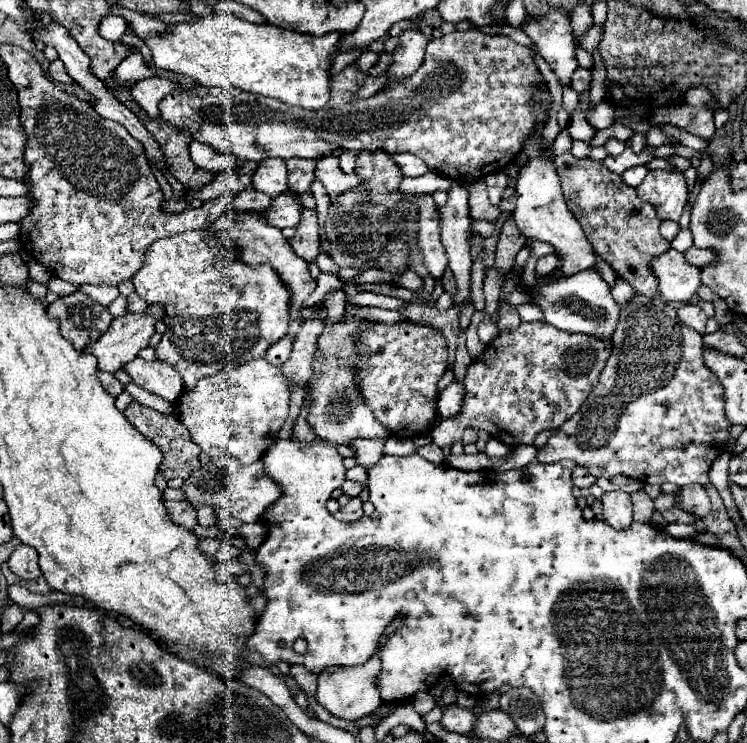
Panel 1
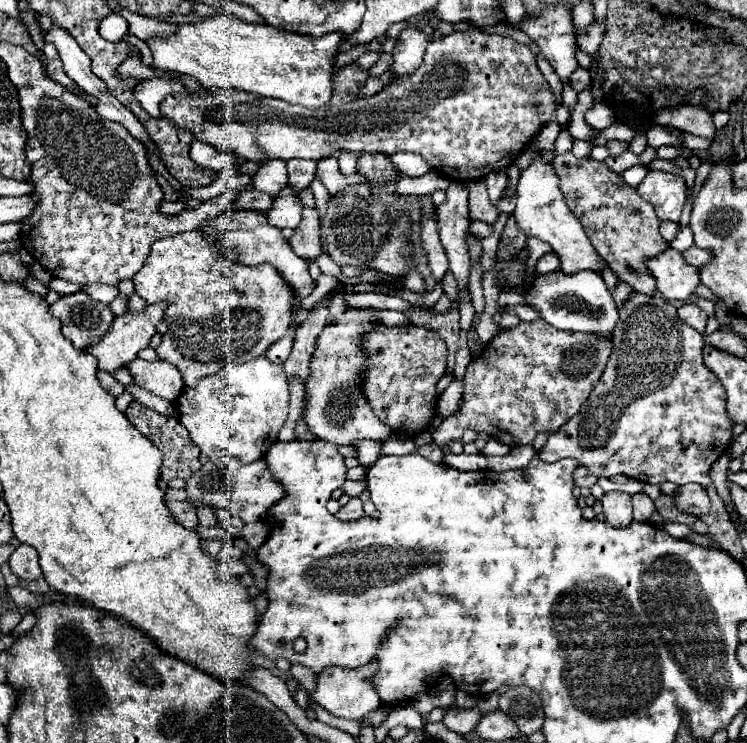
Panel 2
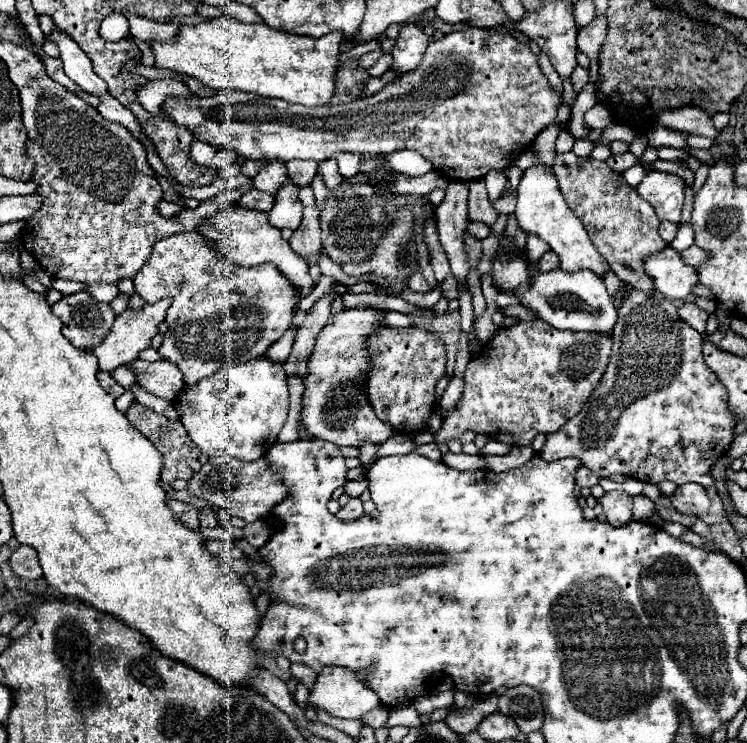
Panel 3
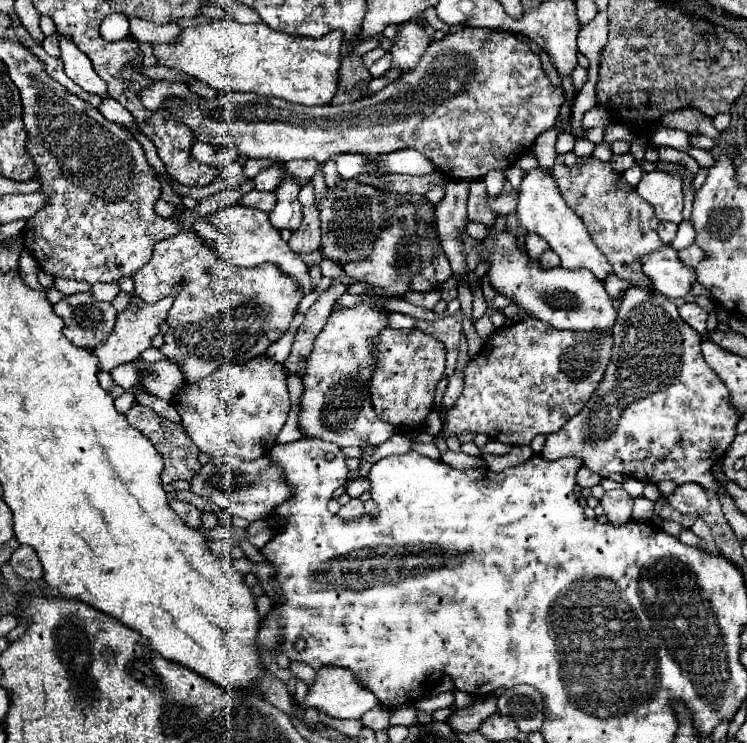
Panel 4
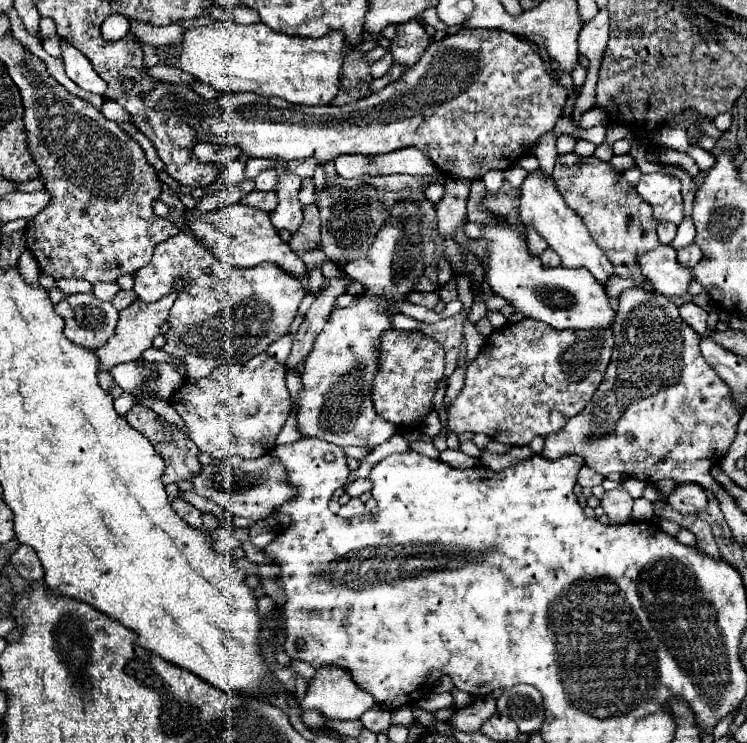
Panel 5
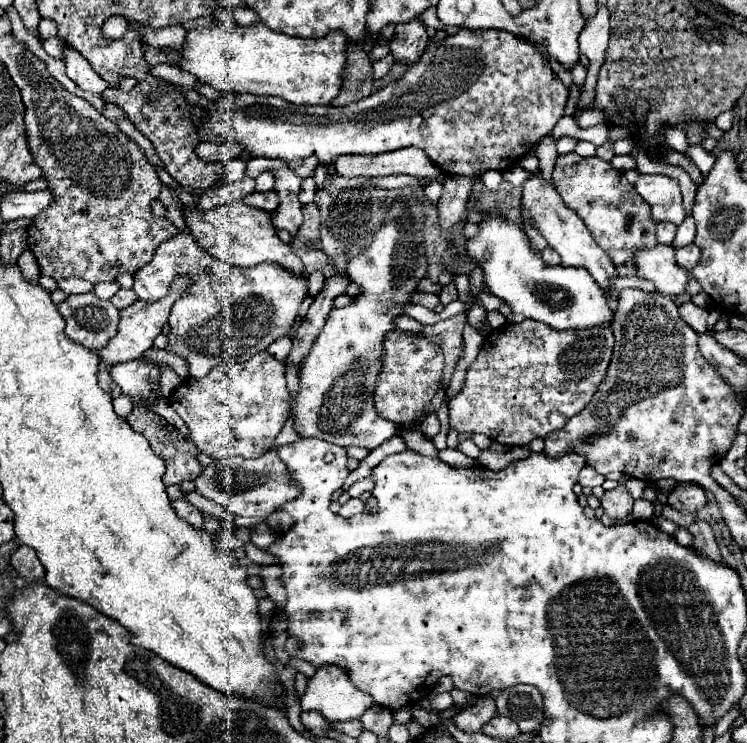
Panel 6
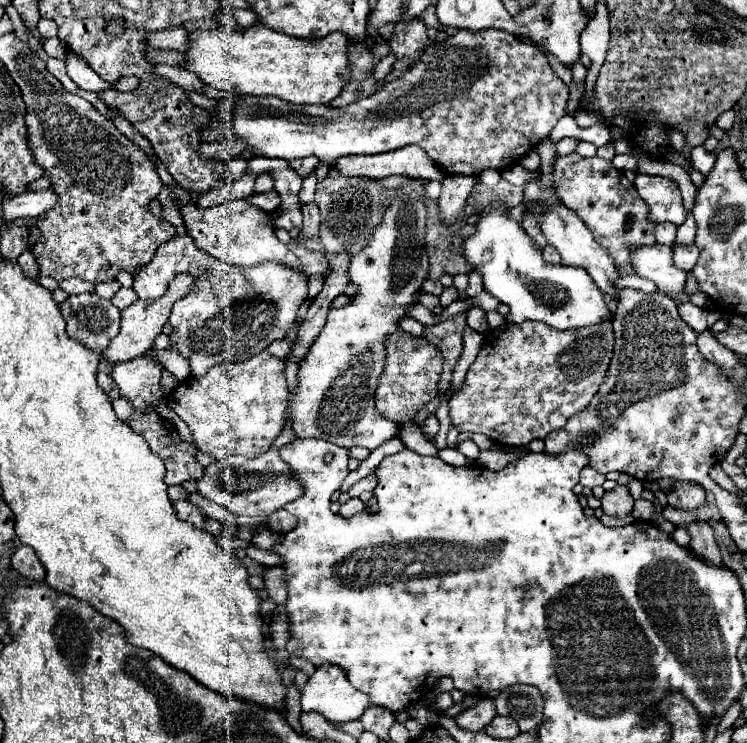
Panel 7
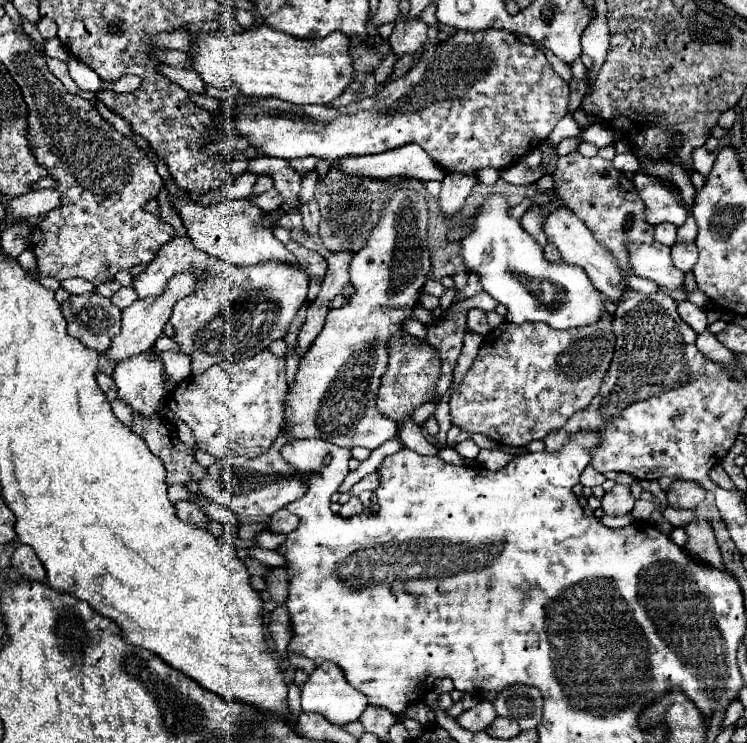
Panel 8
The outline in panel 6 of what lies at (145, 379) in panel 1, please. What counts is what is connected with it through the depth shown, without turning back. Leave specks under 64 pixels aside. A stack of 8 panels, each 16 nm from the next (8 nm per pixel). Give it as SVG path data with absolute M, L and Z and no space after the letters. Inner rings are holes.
M160 366L160 392L164 392L164 398L168 398L168 392L180 384L180 378L166 366Z

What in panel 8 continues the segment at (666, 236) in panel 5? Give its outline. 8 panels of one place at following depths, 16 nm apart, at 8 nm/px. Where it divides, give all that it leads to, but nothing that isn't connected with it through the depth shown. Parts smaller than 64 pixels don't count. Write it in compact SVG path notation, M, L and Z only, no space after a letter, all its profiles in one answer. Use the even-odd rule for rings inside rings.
M660 224L654 228L654 240L666 246L672 246L676 242L676 226L674 224Z

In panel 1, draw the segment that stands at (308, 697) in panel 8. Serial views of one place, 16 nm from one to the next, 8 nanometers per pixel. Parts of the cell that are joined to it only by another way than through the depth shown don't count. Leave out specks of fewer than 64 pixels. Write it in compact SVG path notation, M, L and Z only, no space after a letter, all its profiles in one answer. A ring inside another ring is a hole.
M372 658L362 666L346 668L346 666L330 666L318 674L318 688L316 688L316 702L324 706L332 716L344 720L358 720L382 704L380 692L376 688L376 674L380 672L380 660Z

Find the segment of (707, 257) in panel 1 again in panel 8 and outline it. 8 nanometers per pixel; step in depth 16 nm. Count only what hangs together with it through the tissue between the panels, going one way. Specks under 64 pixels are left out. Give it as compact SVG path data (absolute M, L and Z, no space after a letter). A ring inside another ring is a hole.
M676 242L672 246L672 262L678 270L682 270L682 272L692 270L692 266L696 264L696 258L698 258L698 248L694 242L690 242L690 244Z

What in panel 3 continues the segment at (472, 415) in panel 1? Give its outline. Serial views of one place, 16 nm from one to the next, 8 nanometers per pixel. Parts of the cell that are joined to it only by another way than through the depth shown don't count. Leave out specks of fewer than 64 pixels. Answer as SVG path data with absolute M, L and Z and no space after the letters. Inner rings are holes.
M538 320L518 322L512 328L498 328L496 334L482 346L482 356L478 354L468 362L464 392L456 402L456 408L444 418L442 428L434 434L434 438L436 442L448 442L452 436L460 438L462 432L472 430L476 434L488 434L492 440L510 446L522 446L530 444L536 434L552 434L582 410L602 378L608 358L608 336L600 336L598 332L562 332Z

